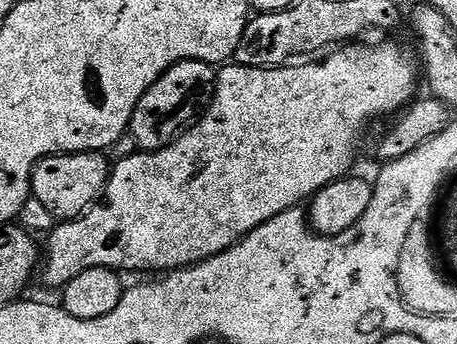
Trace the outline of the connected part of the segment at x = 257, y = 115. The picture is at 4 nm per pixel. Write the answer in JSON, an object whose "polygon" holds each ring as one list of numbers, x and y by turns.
{"polygon":[[348,43,329,52,328,55,329,57,321,65,289,63,280,66,279,69,255,69,254,67,242,67,235,63,225,64,216,74,216,90,212,101,199,120,189,125,166,147,153,153,132,151,129,157,122,158,117,165,115,162,111,166,108,186,104,188,102,200,93,205,84,216,57,224,47,238,47,241,49,240,48,249,46,245,46,264,42,269,42,277,44,273,45,279,56,288,56,291,60,291,71,281,78,279,82,271,90,271,94,267,123,271,125,274,126,272,148,273,144,275,164,275,173,269,187,269,226,251,231,245,237,245,250,231,274,219,274,215,282,215,289,209,303,206,330,183,339,181,341,177,349,176,353,172,352,164,356,161,356,152,360,149,360,140,363,139,368,124,371,121,380,121,383,117,391,118,412,104,417,96,416,80,421,80,422,77,422,65,413,50,411,53,410,50,403,49,400,45,380,45,377,49,363,49,360,43]]}

